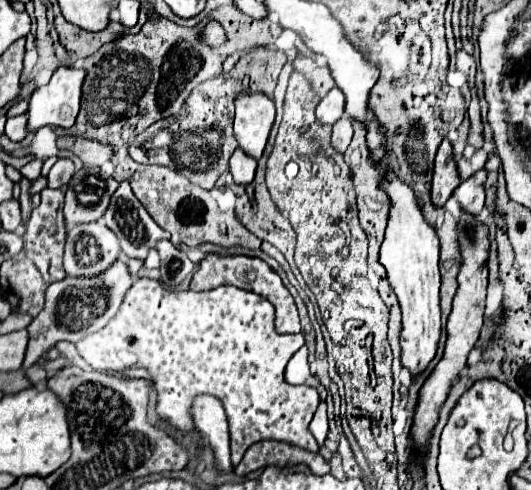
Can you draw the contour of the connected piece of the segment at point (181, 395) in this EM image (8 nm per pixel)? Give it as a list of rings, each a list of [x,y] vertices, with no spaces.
[[[136,279],[128,289],[118,313],[96,333],[86,335],[76,343],[80,355],[96,371],[126,371],[144,367],[152,375],[158,391],[158,415],[182,433],[196,433],[192,403],[198,395],[212,395],[222,401],[228,425],[232,463],[236,465],[244,451],[258,441],[276,439],[306,451],[318,451],[308,425],[318,407],[318,393],[312,387],[294,387],[284,381],[286,363],[304,345],[304,335],[278,335],[274,329],[274,307],[260,295],[238,289],[234,285],[220,285],[212,291],[168,291],[158,281]]]

